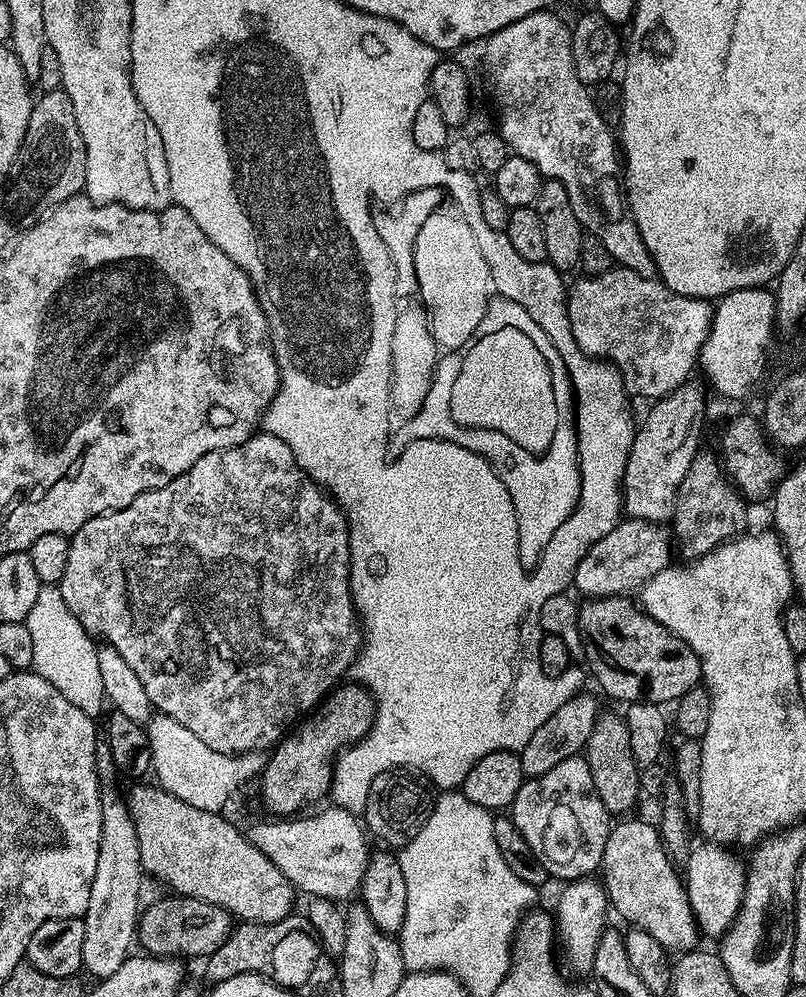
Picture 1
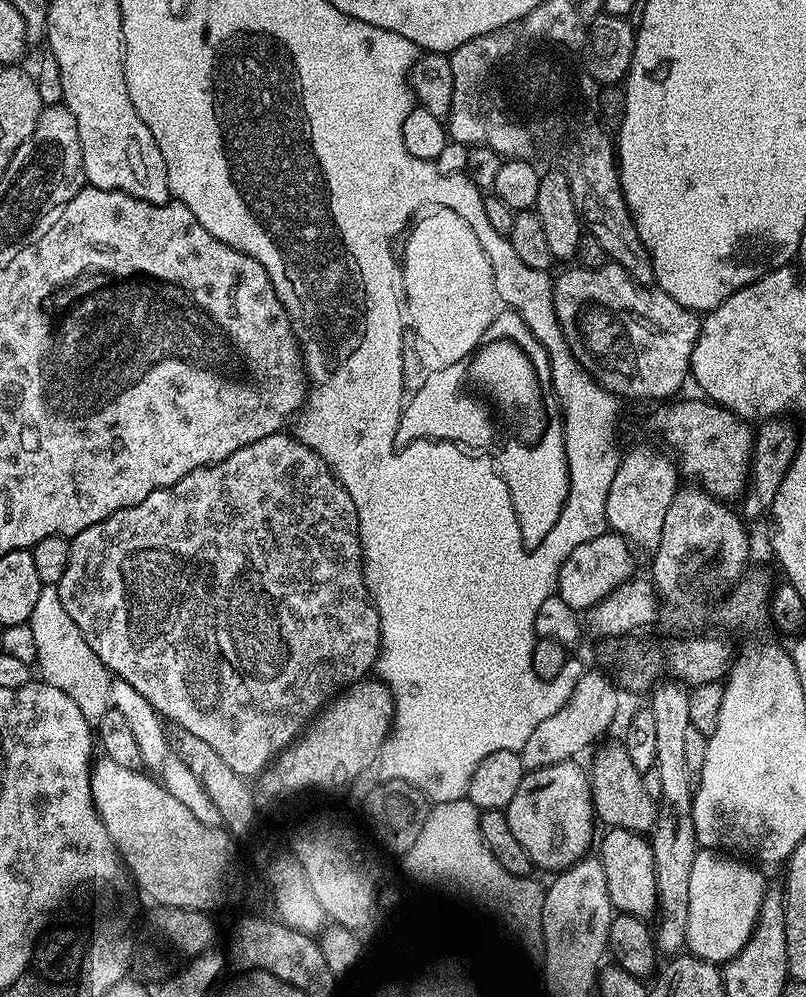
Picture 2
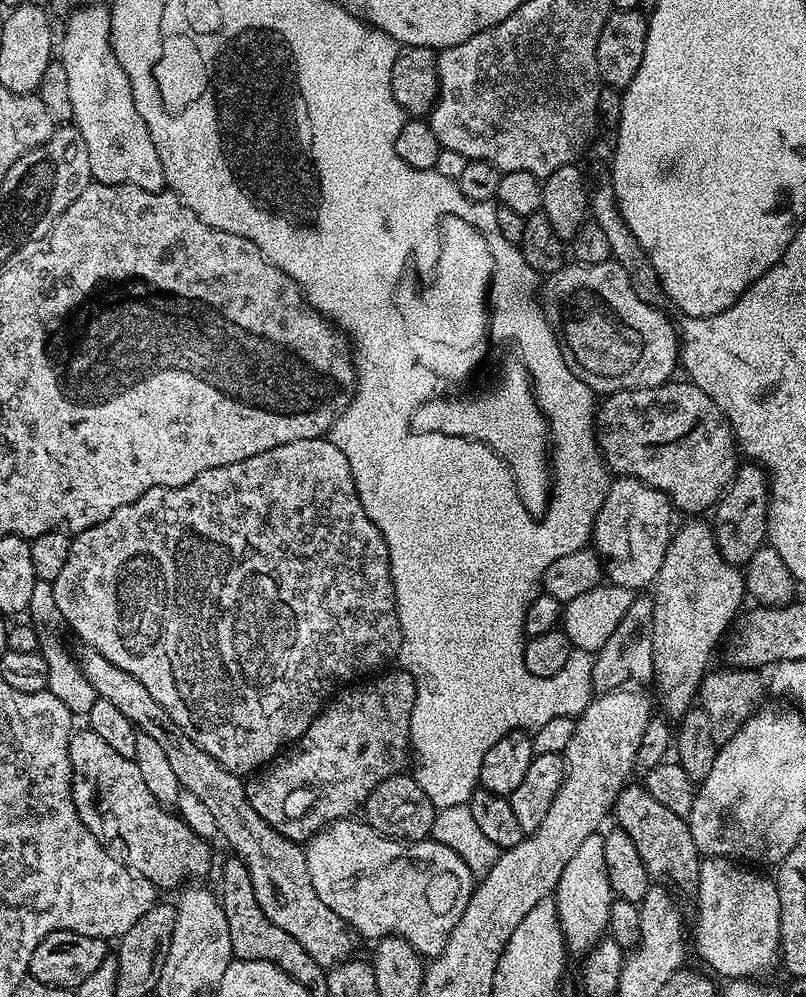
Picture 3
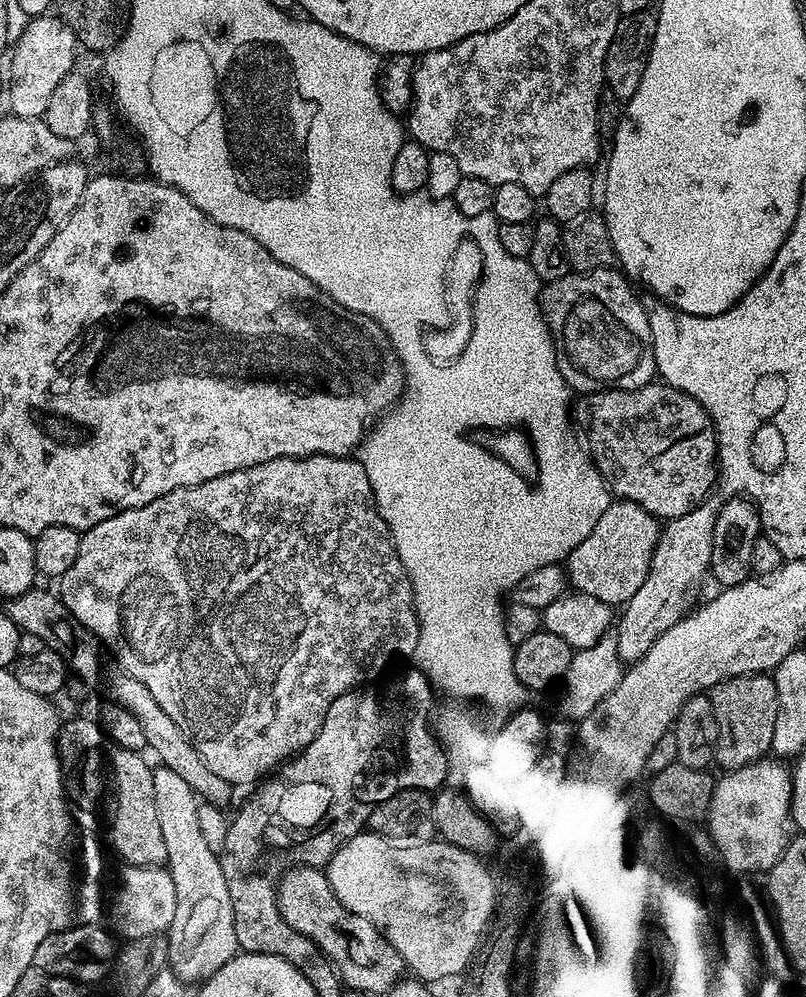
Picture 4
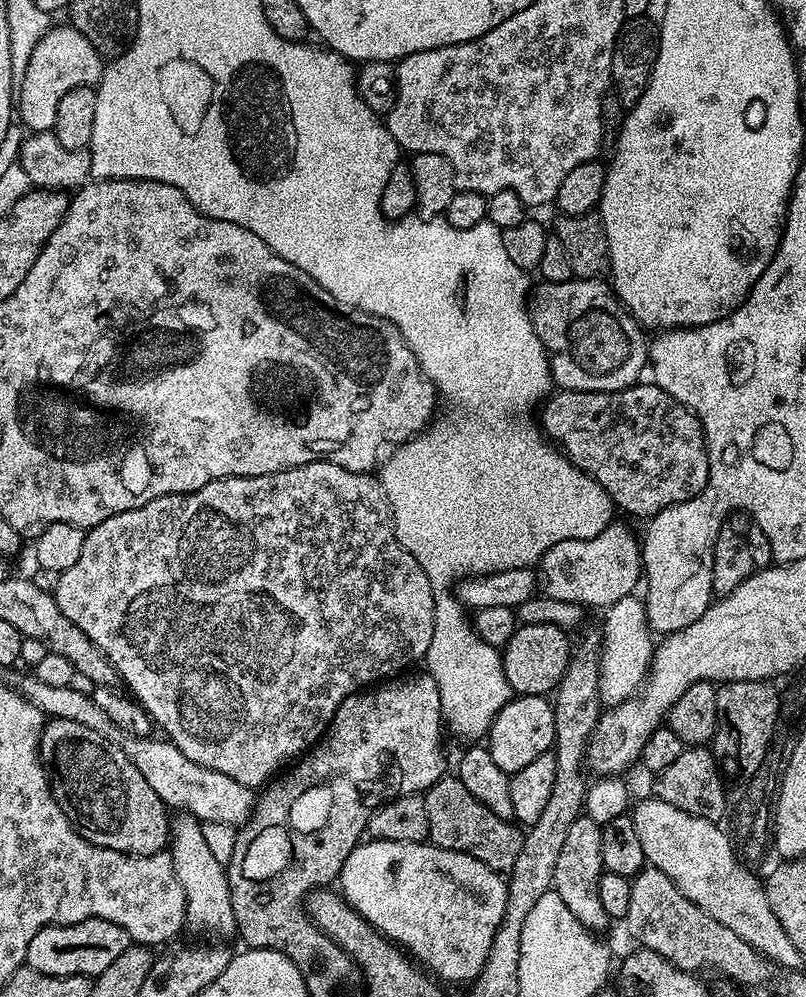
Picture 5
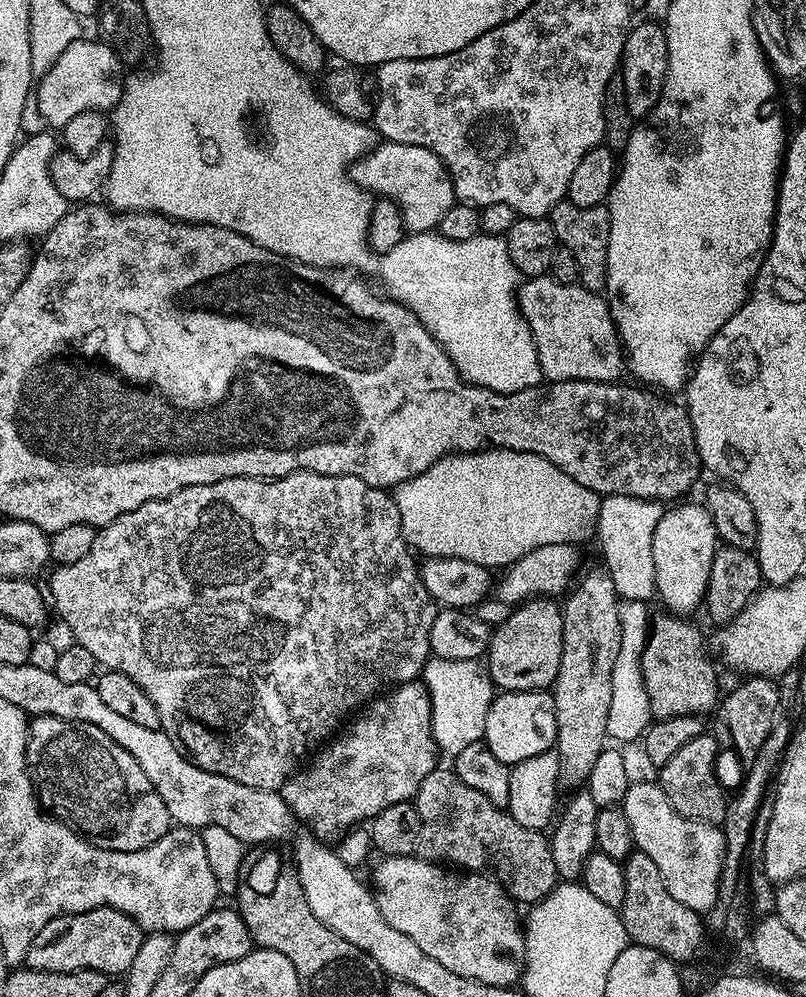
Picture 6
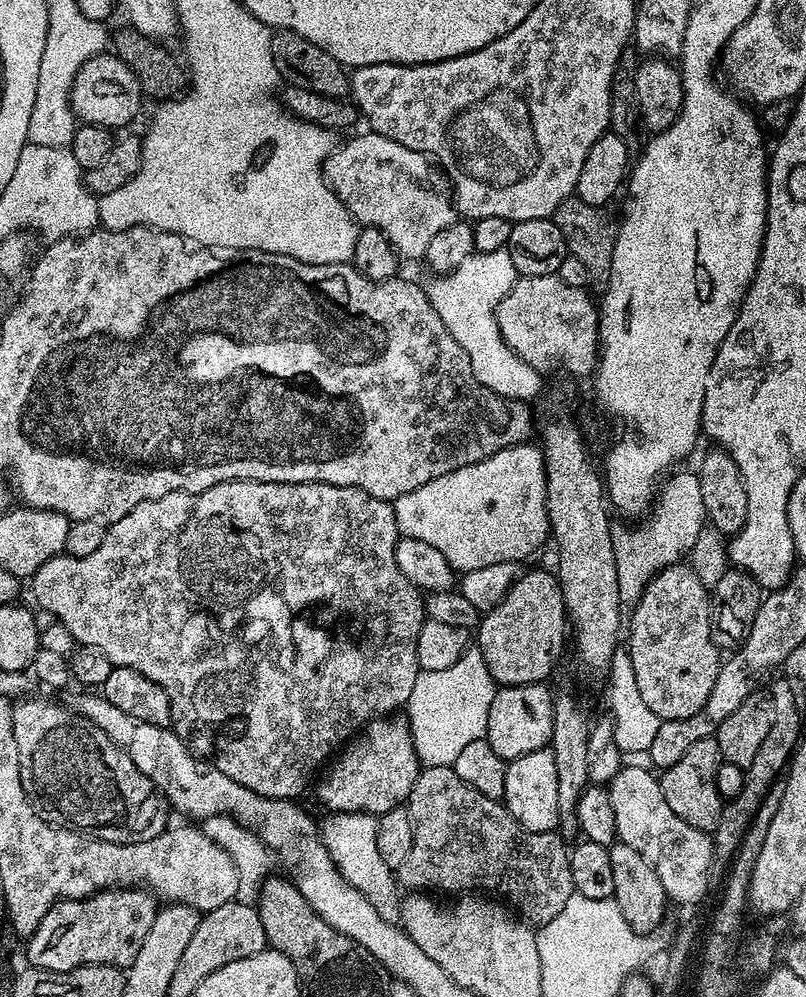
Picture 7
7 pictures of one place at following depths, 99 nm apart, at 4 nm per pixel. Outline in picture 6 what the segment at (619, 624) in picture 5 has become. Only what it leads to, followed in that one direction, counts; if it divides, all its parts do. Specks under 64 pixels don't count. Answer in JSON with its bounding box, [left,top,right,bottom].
[609,600,653,742]

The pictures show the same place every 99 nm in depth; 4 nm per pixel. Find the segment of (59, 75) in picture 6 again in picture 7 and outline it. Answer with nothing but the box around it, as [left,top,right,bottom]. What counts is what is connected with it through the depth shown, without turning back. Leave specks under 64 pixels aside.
[70,54,142,130]

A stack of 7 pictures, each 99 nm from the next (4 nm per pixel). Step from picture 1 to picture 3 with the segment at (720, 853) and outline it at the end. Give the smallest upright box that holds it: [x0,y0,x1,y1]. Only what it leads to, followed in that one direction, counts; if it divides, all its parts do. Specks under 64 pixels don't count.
[696,857,781,979]

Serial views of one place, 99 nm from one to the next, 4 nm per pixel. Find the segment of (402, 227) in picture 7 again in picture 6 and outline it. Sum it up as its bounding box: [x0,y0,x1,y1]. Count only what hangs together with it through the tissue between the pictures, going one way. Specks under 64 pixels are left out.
[350,143,457,233]

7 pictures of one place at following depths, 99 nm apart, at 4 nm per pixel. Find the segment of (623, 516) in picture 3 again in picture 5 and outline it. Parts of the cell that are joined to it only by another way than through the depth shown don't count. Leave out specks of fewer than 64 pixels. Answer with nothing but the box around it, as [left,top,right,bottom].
[538,522,643,610]

